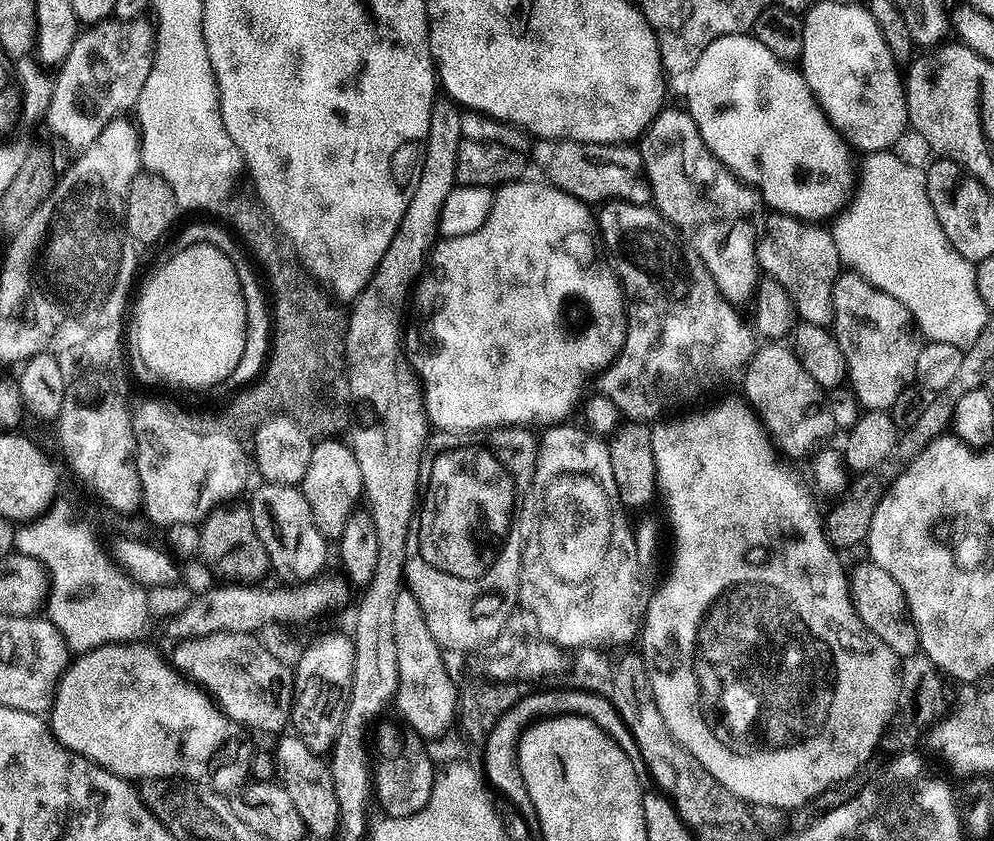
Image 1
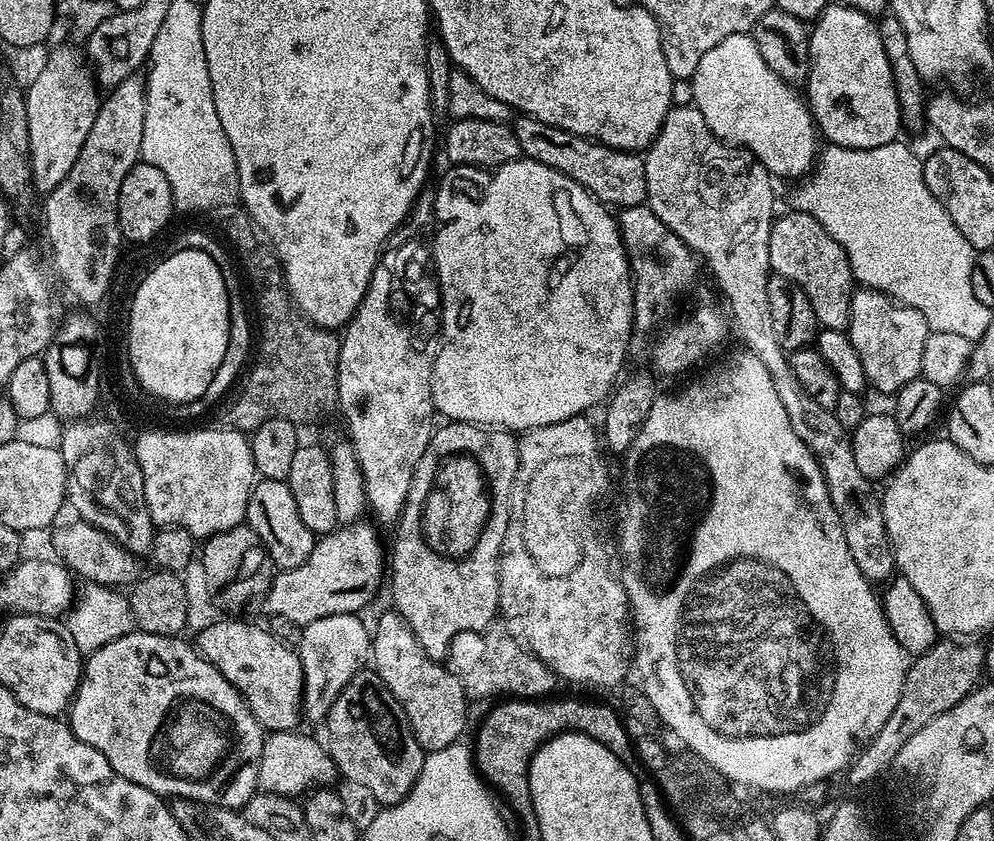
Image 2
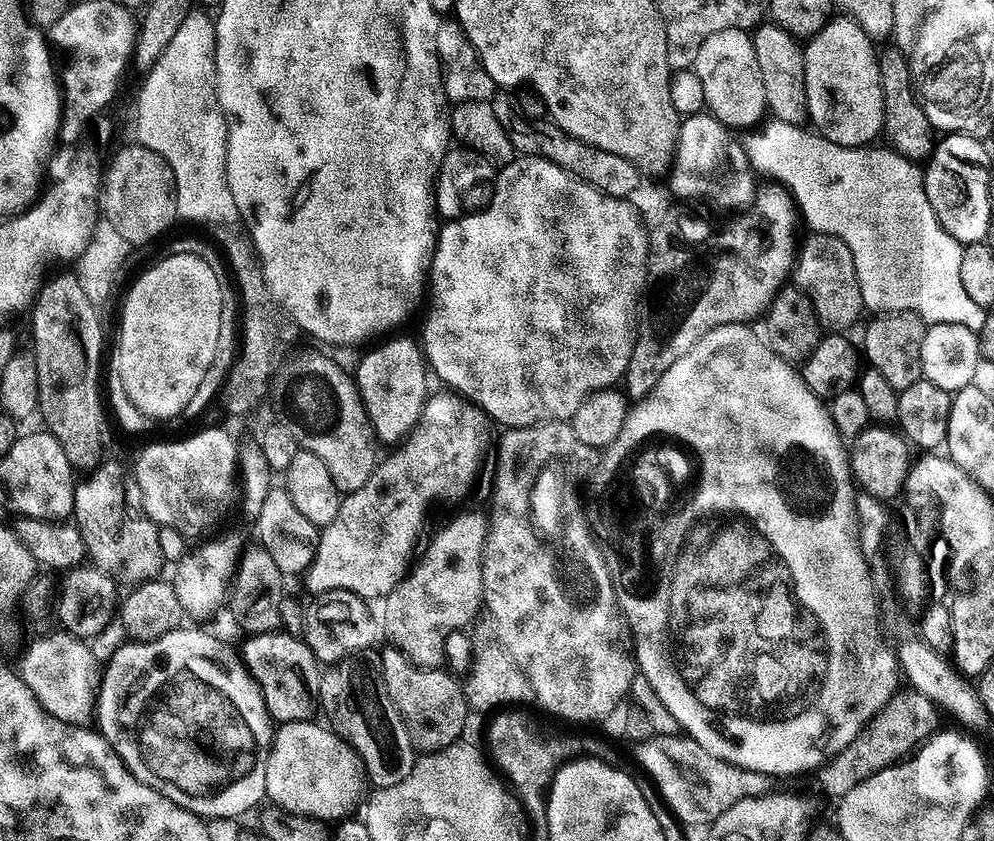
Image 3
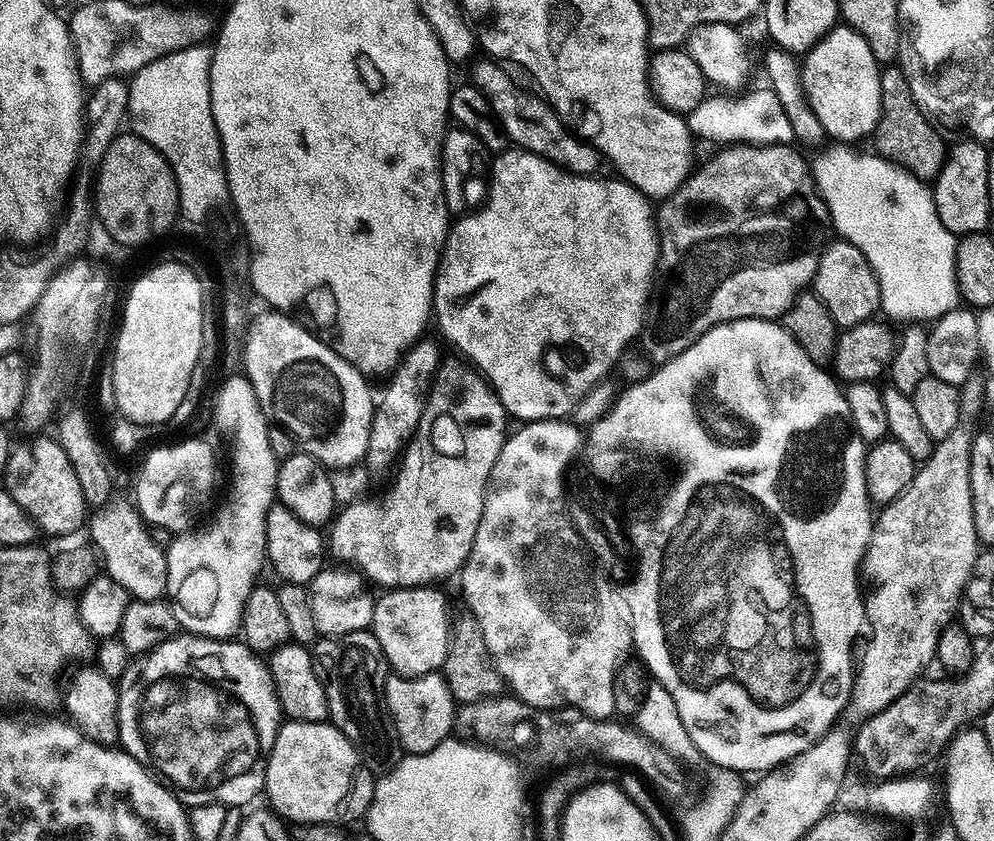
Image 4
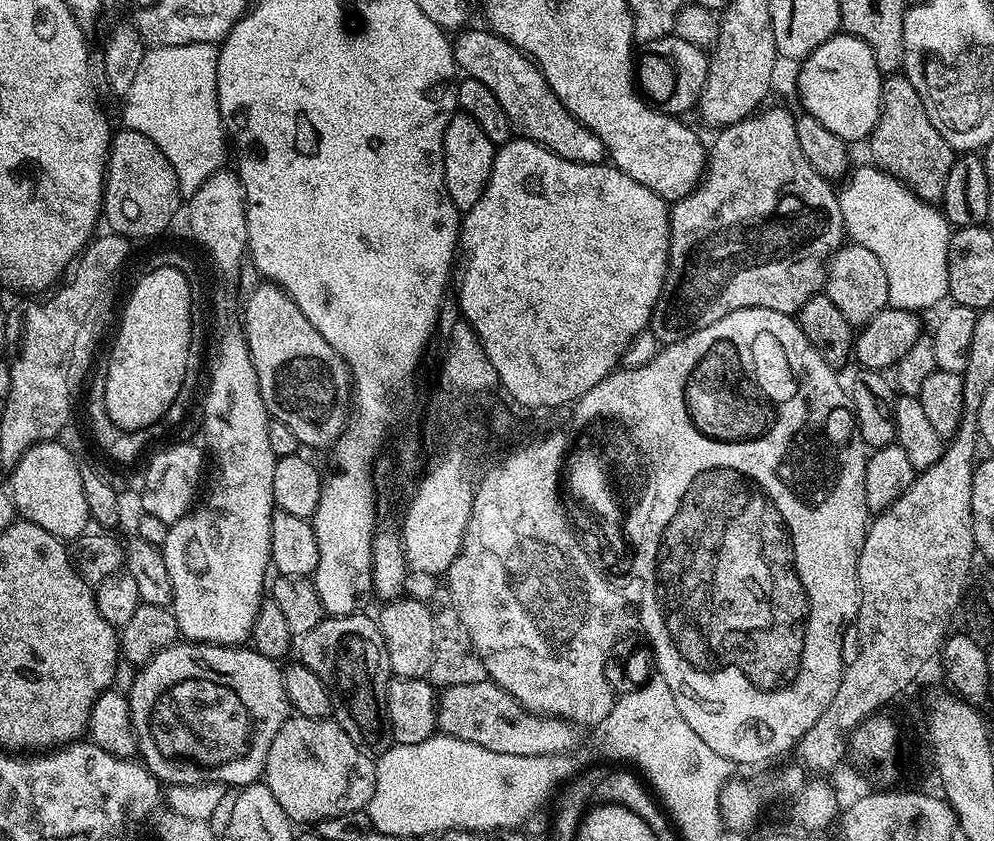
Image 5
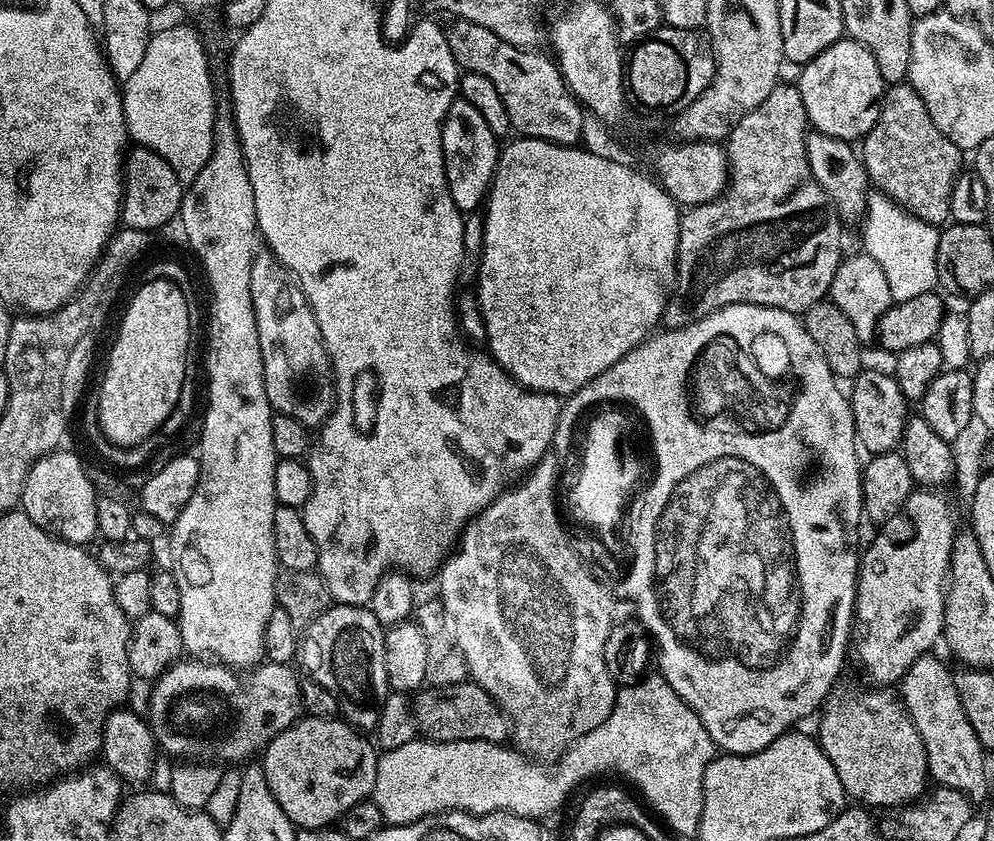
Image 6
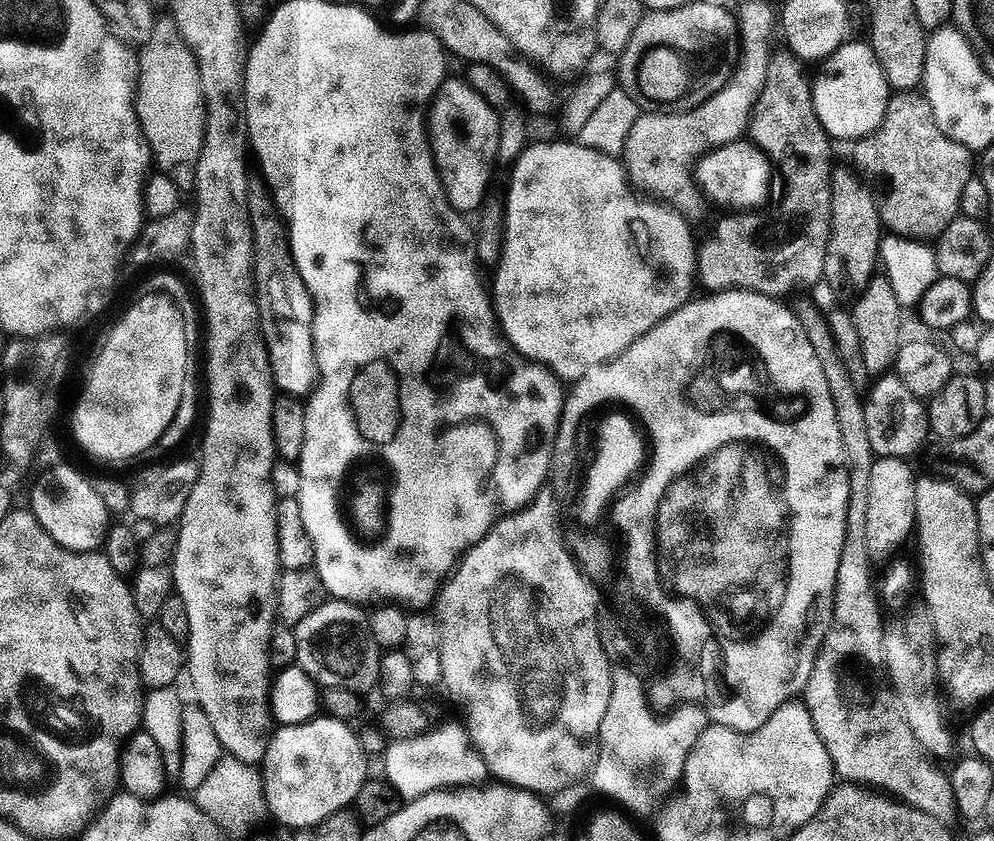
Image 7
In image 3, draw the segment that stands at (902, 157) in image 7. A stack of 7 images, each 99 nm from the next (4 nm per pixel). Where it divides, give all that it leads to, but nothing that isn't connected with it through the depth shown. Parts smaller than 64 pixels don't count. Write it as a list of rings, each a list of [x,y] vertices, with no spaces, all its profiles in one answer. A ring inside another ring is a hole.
[[[889,46],[885,52],[881,51],[879,58],[880,73],[882,74],[880,92],[882,95],[882,121],[884,123],[883,135],[888,136],[887,143],[892,151],[902,154],[907,160],[927,161],[938,143],[938,136],[932,127],[930,118],[924,112],[923,103],[914,91],[908,59],[895,46]]]

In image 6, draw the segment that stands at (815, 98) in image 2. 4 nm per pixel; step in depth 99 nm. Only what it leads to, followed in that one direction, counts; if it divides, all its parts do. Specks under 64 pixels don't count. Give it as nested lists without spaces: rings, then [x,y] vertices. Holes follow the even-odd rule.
[[[842,38],[803,65],[799,72],[802,102],[806,106],[808,123],[815,131],[849,142],[855,141],[855,136],[867,136],[878,118],[882,99],[882,81],[878,66],[872,64],[870,50],[859,47],[851,38]]]

